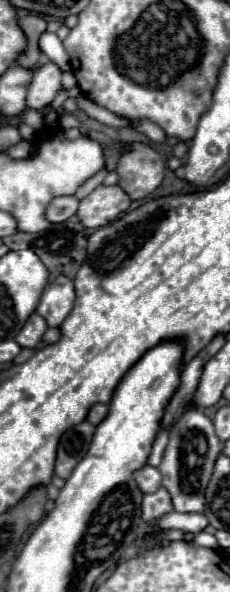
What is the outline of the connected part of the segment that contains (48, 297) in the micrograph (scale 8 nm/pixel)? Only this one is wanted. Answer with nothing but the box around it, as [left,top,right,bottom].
[37,276,75,328]

